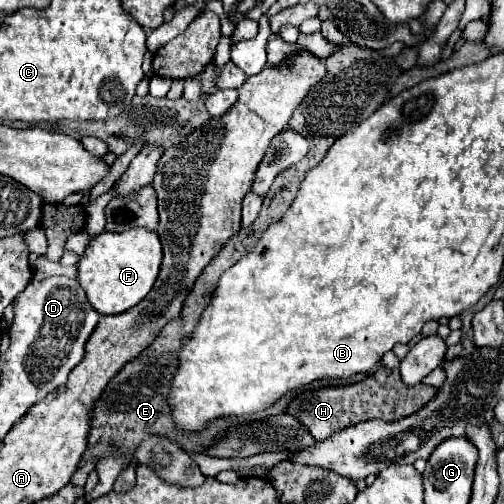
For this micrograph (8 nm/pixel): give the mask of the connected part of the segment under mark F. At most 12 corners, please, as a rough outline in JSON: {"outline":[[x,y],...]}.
{"outline":[[146,228],[90,238],[78,282],[102,316],[136,306],[162,262]]}

